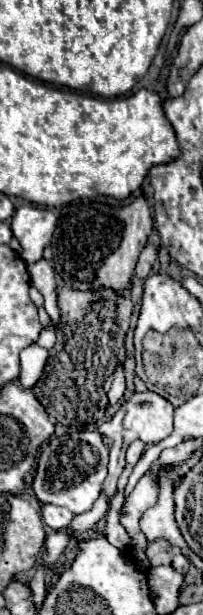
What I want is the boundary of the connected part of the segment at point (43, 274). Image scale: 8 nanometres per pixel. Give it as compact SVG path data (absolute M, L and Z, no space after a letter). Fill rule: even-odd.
M40 258L36 264L28 266L28 272L30 272L30 280L32 280L32 286L38 288L42 294L44 294L44 308L46 312L50 314L52 318L52 324L56 326L58 318L60 318L60 310L58 310L58 300L56 300L56 278L54 278L54 268L48 260Z

